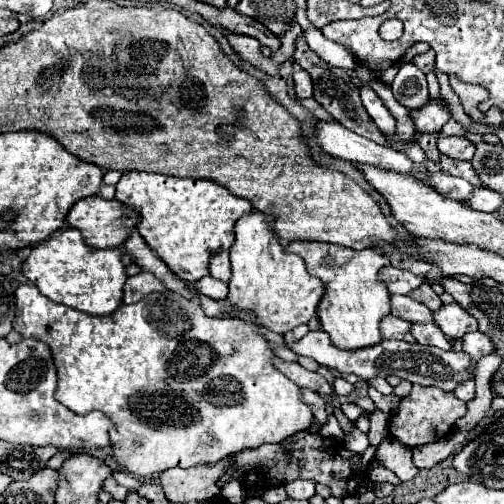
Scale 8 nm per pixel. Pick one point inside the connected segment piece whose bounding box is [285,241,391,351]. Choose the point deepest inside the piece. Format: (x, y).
(355, 301)

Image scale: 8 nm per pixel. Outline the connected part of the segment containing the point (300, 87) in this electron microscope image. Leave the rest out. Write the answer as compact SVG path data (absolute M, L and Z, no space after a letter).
M295 71L292 75L295 93L299 99L313 96L313 80L306 71Z

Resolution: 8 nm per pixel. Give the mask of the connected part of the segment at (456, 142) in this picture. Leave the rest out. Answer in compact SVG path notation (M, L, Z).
M439 135L437 139L437 147L443 155L451 157L451 159L467 159L471 161L475 155L475 145L465 139L465 137L447 137L447 135Z

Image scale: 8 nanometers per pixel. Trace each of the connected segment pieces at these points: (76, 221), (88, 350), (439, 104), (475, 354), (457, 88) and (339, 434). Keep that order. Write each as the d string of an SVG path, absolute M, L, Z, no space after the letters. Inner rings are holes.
M93 195L93 197L85 197L85 199L77 201L71 207L71 211L67 215L67 223L83 233L83 239L85 239L85 243L89 243L89 247L109 249L109 247L121 247L125 243L125 239L137 229L139 213L133 207L129 207L117 199L107 201L99 195Z
M33 283L19 285L19 287L17 287L17 291L15 291L15 303L17 303L17 313L15 313L15 319L13 319L13 329L19 331L23 337L35 337L35 339L45 341L45 343L49 345L51 353L53 353L55 367L57 367L57 391L55 391L55 399L59 399L59 403L67 405L67 407L69 407L73 413L77 413L77 415L85 415L85 413L89 413L89 411L93 411L93 409L103 411L103 413L115 423L115 427L113 427L113 431L111 431L111 447L113 447L115 461L121 465L121 469L125 469L125 471L129 471L129 473L133 473L133 475L137 475L137 477L153 477L153 473L163 473L163 471L167 471L167 469L171 469L171 467L183 467L183 469L187 469L187 467L193 467L193 465L199 465L199 463L215 463L215 461L219 461L219 459L223 459L223 457L227 457L227 455L235 455L235 453L239 453L239 451L243 451L243 449L257 449L257 447L263 445L263 443L281 443L283 439L295 435L297 431L309 429L311 423L313 423L313 411L311 411L311 407L303 401L301 387L297 387L289 377L285 377L285 375L273 365L275 355L273 355L273 351L269 349L269 341L259 333L259 325L257 325L257 323L243 321L243 319L239 319L239 317L207 317L207 315L203 313L203 309L201 309L201 305L199 305L197 299L185 299L183 295L173 293L173 291L167 291L167 293L151 293L151 295L147 295L145 299L141 299L139 303L135 303L135 305L121 305L121 307L119 307L117 311L113 311L111 315L89 315L89 313L75 311L75 309L71 309L71 307L65 307L65 305L53 303L51 299L47 299L45 295L41 295L41 291L39 291Z
M429 99L423 107L409 113L417 133L439 133L441 127L451 119L451 111L445 99Z
M475 331L475 333L467 333L463 337L463 352L467 353L471 357L471 363L479 361L483 355L491 354L495 348L491 339L485 337L481 331Z
M450 75L449 82L454 92L458 95L465 113L471 115L471 119L475 119L475 121L485 125L485 113L477 111L477 108L479 103L487 100L487 90L478 85L465 84L454 75Z
M332 415L329 417L327 423L323 425L319 431L323 437L334 437L340 440L345 439L345 433L341 429L337 419Z

